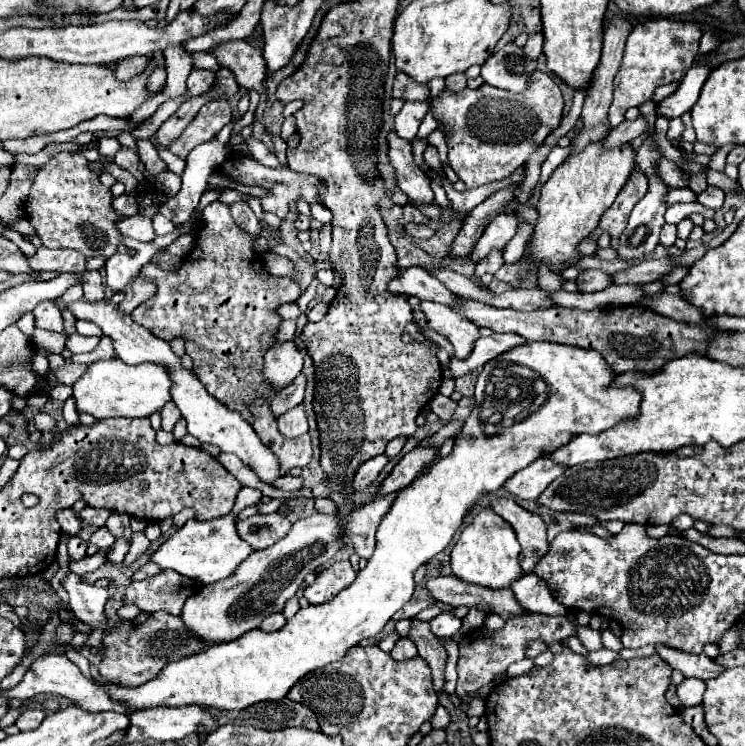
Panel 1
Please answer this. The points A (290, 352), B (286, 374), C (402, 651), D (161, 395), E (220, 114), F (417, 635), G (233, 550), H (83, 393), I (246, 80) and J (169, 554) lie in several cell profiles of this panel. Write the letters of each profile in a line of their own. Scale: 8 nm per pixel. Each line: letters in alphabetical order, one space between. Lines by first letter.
A B
C
D H
E
F
G J
I

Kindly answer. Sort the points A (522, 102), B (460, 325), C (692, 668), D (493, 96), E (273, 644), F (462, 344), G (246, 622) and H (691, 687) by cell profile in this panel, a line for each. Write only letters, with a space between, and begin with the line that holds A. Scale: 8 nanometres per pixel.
A D
B F
C
E
G
H

